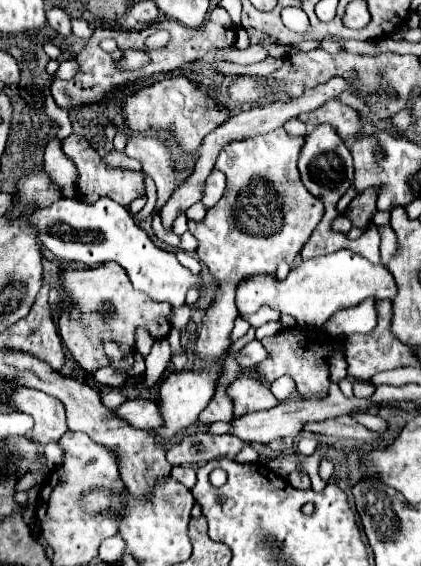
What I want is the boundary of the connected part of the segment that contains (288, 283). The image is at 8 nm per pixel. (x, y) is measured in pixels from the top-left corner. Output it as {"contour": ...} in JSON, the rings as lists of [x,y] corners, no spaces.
{"contour":[[[339,250],[329,256],[301,260],[289,276],[279,282],[273,276],[247,278],[237,286],[237,310],[239,314],[253,314],[263,304],[277,308],[283,314],[291,314],[299,326],[321,328],[325,320],[337,310],[347,310],[368,298],[384,299],[395,292],[395,282],[385,266],[371,264],[353,250]]]}

